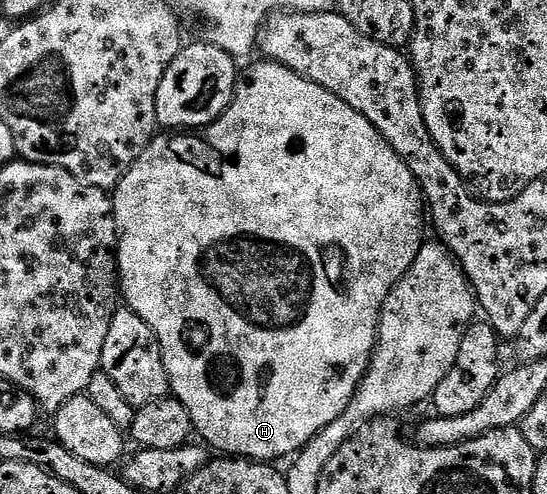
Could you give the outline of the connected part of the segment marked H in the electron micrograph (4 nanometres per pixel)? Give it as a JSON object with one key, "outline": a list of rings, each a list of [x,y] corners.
{"outline":[[[271,61],[259,62],[249,62],[247,64],[249,67],[245,71],[243,68],[239,72],[236,80],[236,91],[232,94],[232,104],[209,127],[202,127],[191,133],[157,134],[156,138],[152,140],[152,144],[140,154],[138,161],[134,161],[132,168],[125,173],[122,181],[114,189],[112,204],[116,218],[116,270],[118,272],[119,294],[122,296],[123,302],[124,299],[128,302],[125,303],[127,310],[142,317],[142,321],[146,321],[146,325],[150,325],[150,329],[155,333],[156,340],[160,343],[160,351],[164,355],[171,394],[178,401],[182,401],[182,405],[186,405],[186,413],[190,413],[190,421],[195,434],[201,435],[205,439],[203,442],[213,452],[216,450],[218,451],[216,453],[223,453],[228,457],[239,457],[253,461],[277,461],[276,459],[285,458],[284,460],[287,460],[289,457],[295,456],[316,434],[322,429],[326,429],[326,425],[330,425],[330,421],[338,421],[338,417],[342,417],[342,413],[346,413],[354,393],[359,389],[364,375],[372,363],[372,354],[376,352],[376,338],[380,335],[380,315],[384,311],[386,297],[390,297],[390,293],[396,288],[398,281],[402,281],[402,277],[410,269],[410,265],[414,265],[421,247],[426,242],[426,236],[424,236],[426,204],[424,195],[416,183],[414,173],[410,173],[410,169],[402,161],[402,157],[398,157],[398,153],[394,153],[394,149],[382,137],[382,133],[378,133],[378,129],[374,129],[374,125],[370,125],[370,121],[366,121],[366,117],[362,117],[362,113],[358,113],[358,109],[350,109],[350,105],[346,105],[346,101],[342,101],[338,97],[334,97],[334,93],[322,89],[322,85],[286,69],[286,65]]]}

